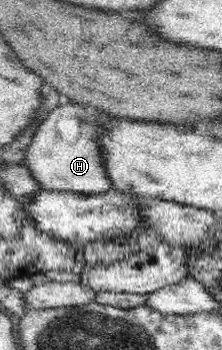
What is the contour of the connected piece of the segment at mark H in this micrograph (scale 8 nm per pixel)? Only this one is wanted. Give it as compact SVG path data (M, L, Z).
M69 102L63 107L54 108L40 123L25 148L23 167L31 171L32 178L40 184L40 189L48 191L71 191L97 194L110 190L108 172L100 157L98 145L98 119L96 109Z

